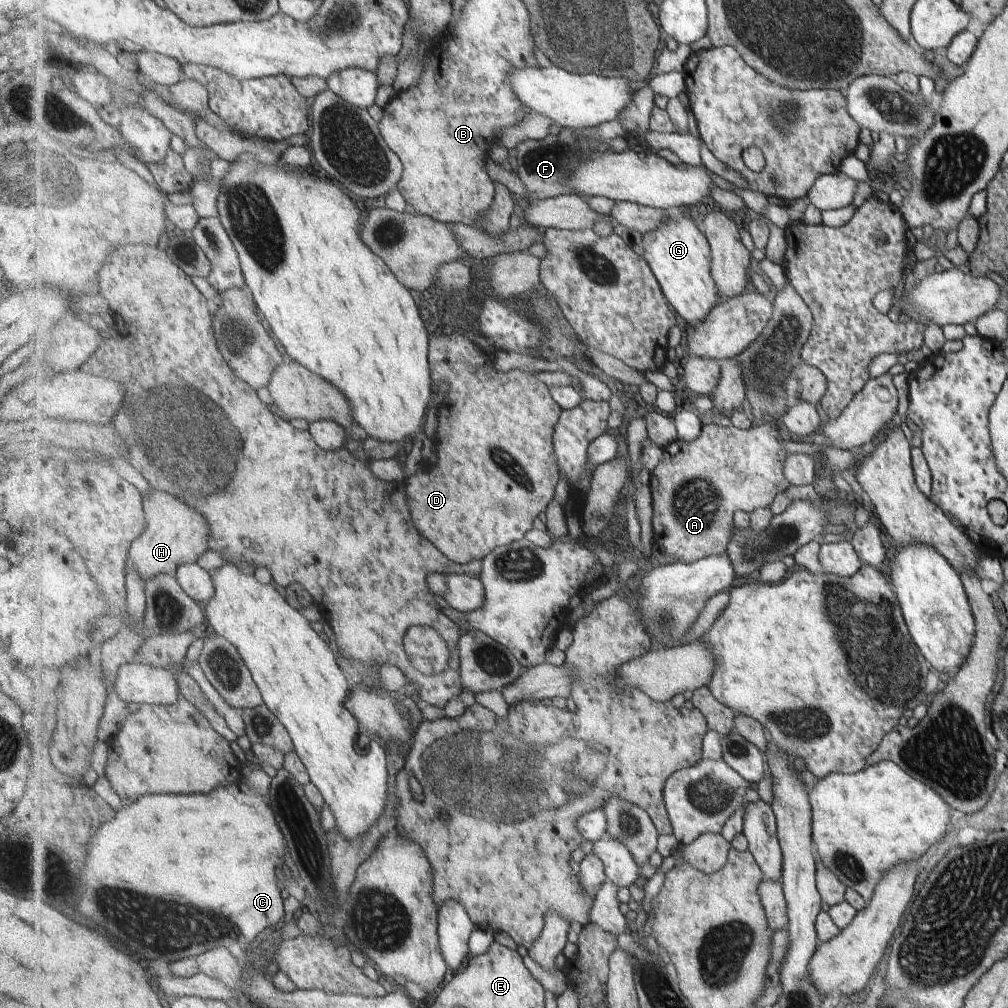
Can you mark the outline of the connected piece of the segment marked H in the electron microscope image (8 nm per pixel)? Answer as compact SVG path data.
M153 494L145 500L146 527L141 536L133 542L129 556L133 558L132 567L138 570L142 579L157 576L159 573L175 575L176 570L185 563L195 563L199 556L209 550L209 524L203 514L187 506L181 498L171 494Z

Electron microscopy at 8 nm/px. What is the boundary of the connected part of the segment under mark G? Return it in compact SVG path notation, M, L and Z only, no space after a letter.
M680 209L668 213L670 218L663 227L643 235L643 256L652 266L672 308L693 328L705 321L723 298L713 278L709 239L693 224L694 214Z

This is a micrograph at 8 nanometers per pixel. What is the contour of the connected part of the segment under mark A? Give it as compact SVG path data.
M773 422L753 424L748 429L713 423L704 425L701 436L691 442L676 439L666 445L661 464L649 478L654 543L663 548L666 555L679 559L681 563L694 563L706 556L725 555L735 512L743 510L750 514L754 510L771 507L777 495L785 493L792 485L785 472L791 454L781 442L781 432Z

